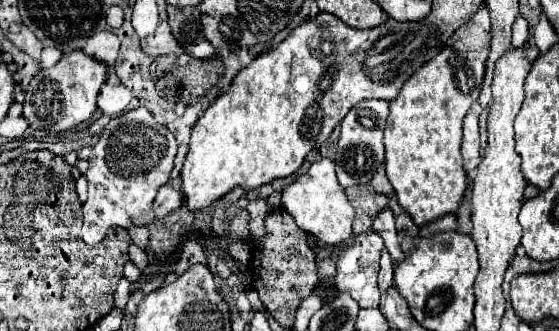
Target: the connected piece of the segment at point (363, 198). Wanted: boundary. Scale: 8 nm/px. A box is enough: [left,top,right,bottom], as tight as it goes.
[345,183,387,233]

